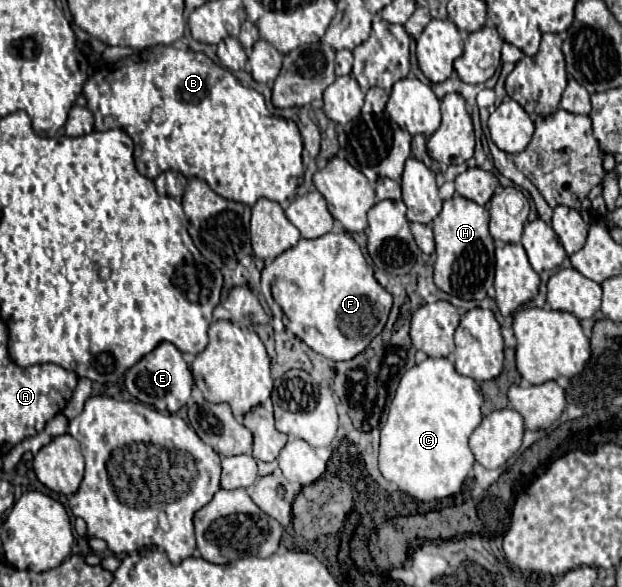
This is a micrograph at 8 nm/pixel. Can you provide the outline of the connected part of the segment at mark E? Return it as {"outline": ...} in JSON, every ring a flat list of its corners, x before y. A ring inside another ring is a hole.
{"outline":[[168,341,160,343,152,353,144,355,134,367,126,371,126,381,124,381,128,393,136,397,138,401,146,405,154,405,160,411,176,413,182,405,186,405,190,391,192,391,192,373,190,367,186,365,182,353]]}

